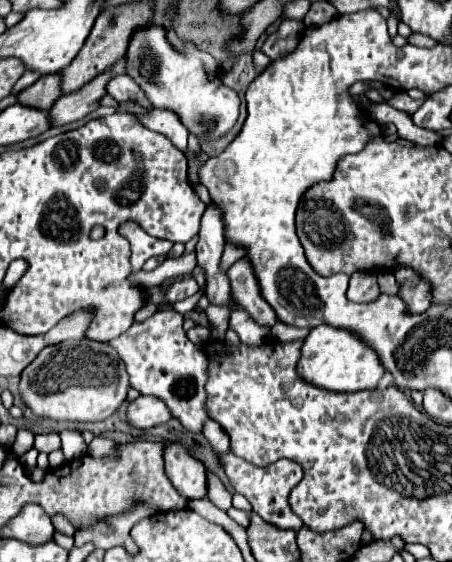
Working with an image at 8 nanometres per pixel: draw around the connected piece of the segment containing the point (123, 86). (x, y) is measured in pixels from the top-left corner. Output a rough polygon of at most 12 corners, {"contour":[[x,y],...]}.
{"contour":[[116,75],[108,95],[116,101],[138,101],[148,107],[142,89],[128,77]]}

